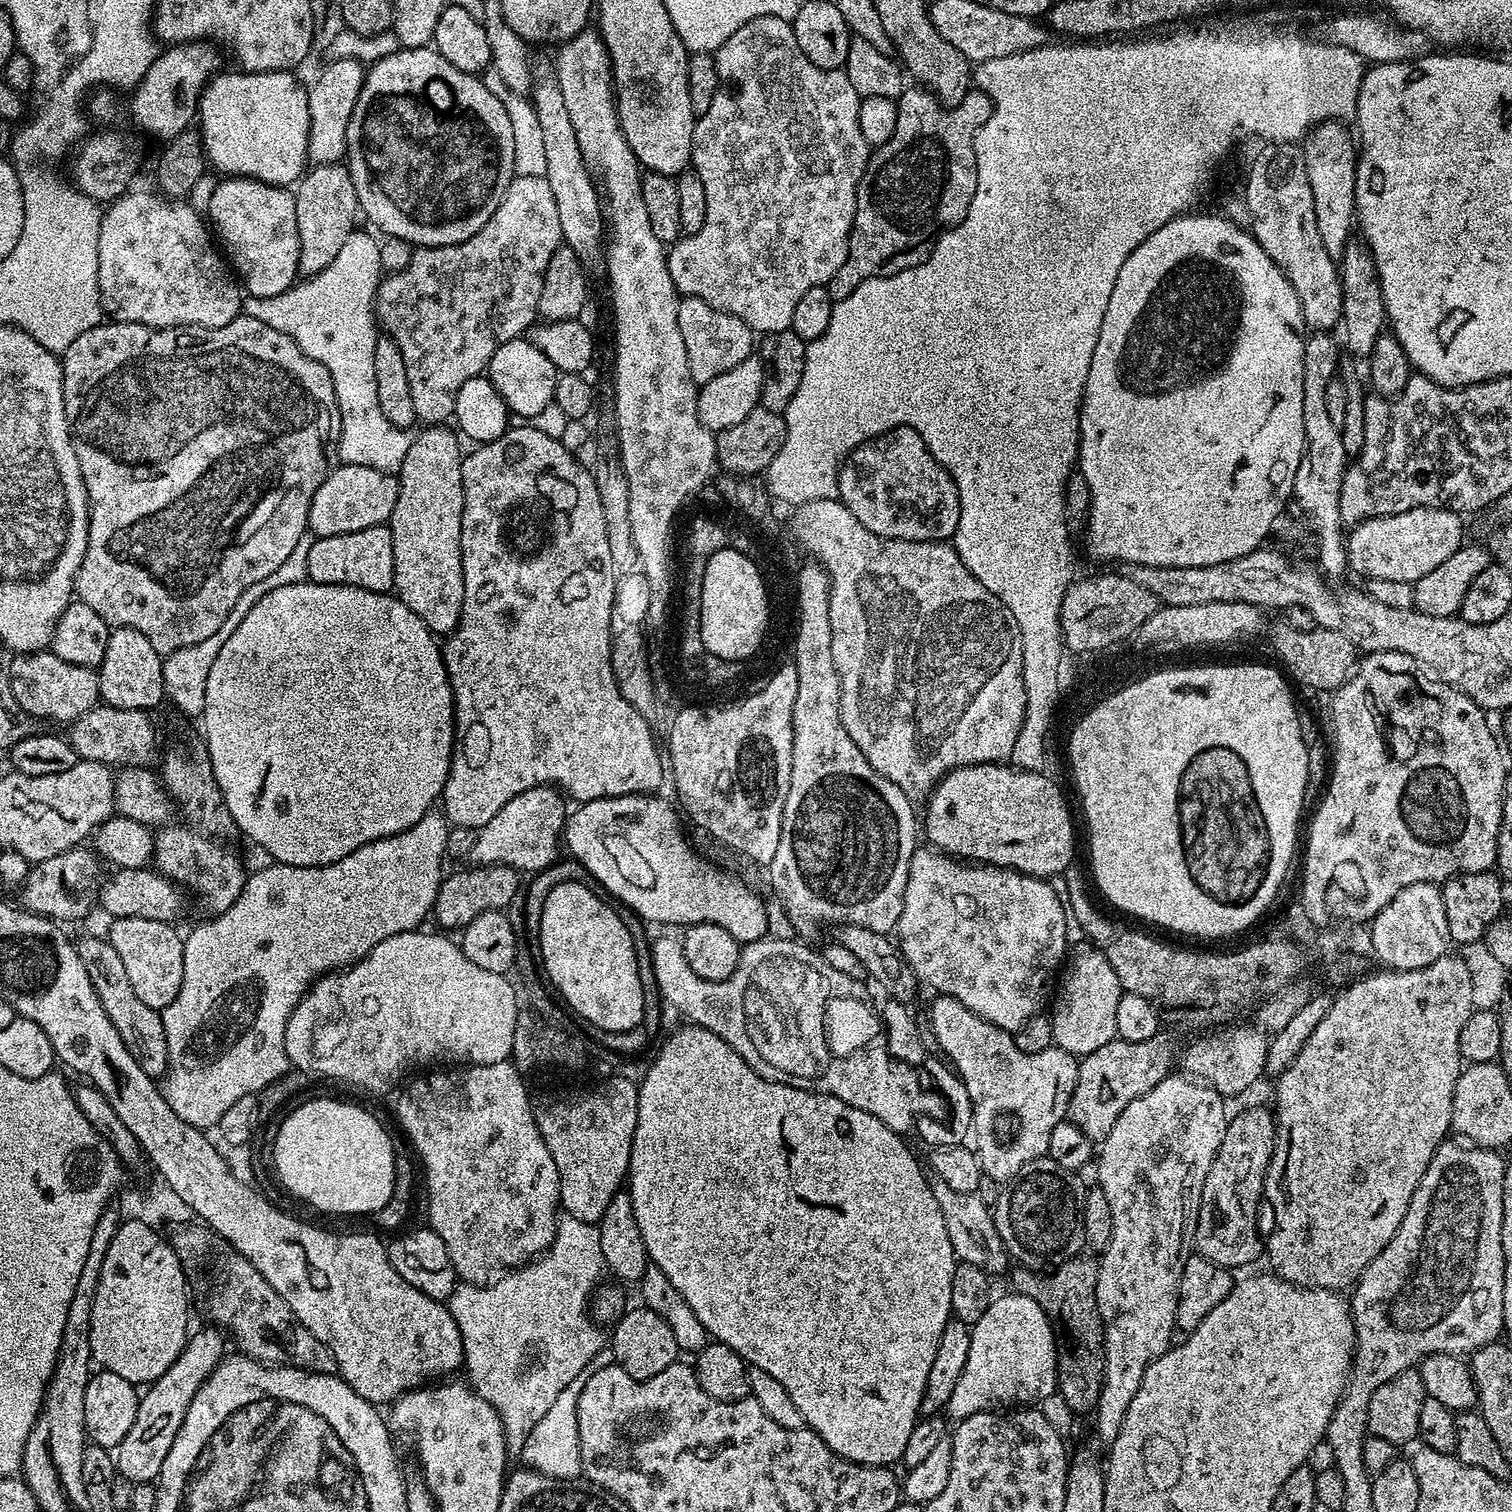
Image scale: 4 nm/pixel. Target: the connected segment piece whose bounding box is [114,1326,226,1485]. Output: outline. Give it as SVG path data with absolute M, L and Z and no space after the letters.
M215 1326L207 1327L201 1332L193 1331L174 1366L170 1366L162 1378L143 1389L134 1426L130 1426L126 1438L122 1438L114 1450L117 1473L125 1476L133 1485L151 1484L159 1477L162 1462L166 1462L166 1454L170 1454L170 1446L174 1446L174 1438L186 1418L186 1410L190 1402L194 1402L194 1394L198 1394L200 1387L208 1381L226 1355L225 1333Z

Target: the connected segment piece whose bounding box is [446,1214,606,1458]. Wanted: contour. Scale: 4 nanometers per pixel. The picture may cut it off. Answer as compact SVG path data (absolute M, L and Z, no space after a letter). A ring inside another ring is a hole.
M567 1214L561 1215L556 1222L554 1242L544 1251L544 1255L536 1257L535 1260L525 1264L523 1268L505 1272L503 1276L494 1280L491 1284L481 1286L479 1284L457 1283L456 1289L448 1295L446 1301L448 1309L454 1318L454 1322L458 1322L458 1330L462 1334L462 1346L464 1347L463 1367L466 1369L466 1372L468 1368L469 1377L467 1376L467 1379L470 1381L470 1386L474 1391L483 1400L490 1402L492 1407L496 1409L496 1413L500 1415L509 1457L519 1457L520 1451L524 1448L526 1438L530 1438L530 1430L534 1430L534 1426L538 1426L539 1420L546 1415L546 1410L550 1410L550 1406L554 1406L554 1401L558 1399L558 1394L562 1394L562 1390L566 1390L566 1386L570 1386L570 1382L574 1382L574 1378L578 1378L578 1374L588 1372L593 1367L592 1359L603 1348L605 1351L606 1332L600 1329L603 1327L593 1319L589 1312L590 1297L597 1291L598 1286L596 1286L596 1283L599 1282L600 1275L605 1275L606 1272L602 1254L603 1243L599 1241L599 1236L600 1229L596 1224L582 1222L578 1218ZM534 1352L536 1352L536 1361L533 1364L528 1364L528 1358Z

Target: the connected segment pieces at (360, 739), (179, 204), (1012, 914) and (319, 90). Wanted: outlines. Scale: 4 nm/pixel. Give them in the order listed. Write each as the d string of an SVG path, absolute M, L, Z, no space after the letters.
M291 584L278 586L270 594L262 594L250 614L238 622L234 634L226 638L210 675L206 680L206 706L203 743L208 749L208 757L214 770L214 778L224 795L226 806L234 818L239 835L249 836L264 852L272 855L277 864L289 864L299 868L317 868L338 862L358 846L366 846L378 838L393 836L413 828L427 812L433 811L432 804L441 799L446 786L446 778L452 765L452 750L456 729L452 718L452 687L448 681L448 671L444 665L441 645L437 637L400 600L387 592L375 592L358 586L345 584Z
M129 190L123 196L111 201L103 209L100 217L100 233L98 234L98 286L100 287L100 307L107 315L108 312L112 315L109 317L113 321L125 324L141 324L147 328L187 328L189 326L217 328L218 326L226 326L226 322L230 322L236 316L241 315L241 285L234 279L233 273L230 271L221 249L218 247L217 241L206 223L205 217L201 213L200 216L183 199L169 198L156 190L153 190L153 192Z
M931 846L917 847L916 852L910 858L908 877L906 878L906 892L902 902L902 914L898 918L894 929L899 952L906 963L911 966L912 973L915 974L921 985L929 984L934 990L933 993L952 996L958 1002L962 1002L962 1006L966 1006L974 1014L986 1018L986 1022L1015 1034L1027 1020L1041 1015L1045 1011L1046 1005L1053 995L1058 973L1065 963L1066 953L1070 948L1070 939L1068 940L1070 916L1066 911L1065 901L1062 899L1061 893L1059 891L1056 893L1048 884L1051 883L1047 879L1039 876L1027 876L1025 872L1015 872L1012 868L997 868L995 864L987 862L965 862Z
M333 59L330 62L330 65L328 65L322 72L322 74L317 78L316 82L312 85L309 85L308 88L308 100L307 100L307 108L310 110L310 134L308 135L308 159L313 165L317 164L334 164L339 163L347 153L347 148L345 146L346 144L346 131L349 130L349 124L350 124L350 117L354 112L354 105L357 101L358 94L361 92L361 87L364 84L364 73L365 73L365 67L363 66L363 63L359 60L354 59Z

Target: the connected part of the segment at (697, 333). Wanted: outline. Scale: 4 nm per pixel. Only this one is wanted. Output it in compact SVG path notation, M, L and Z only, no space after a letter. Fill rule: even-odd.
M686 296L681 299L678 306L678 330L682 330L682 342L686 342L690 374L698 386L710 382L718 374L732 370L754 352L752 328L734 314L714 310L714 306L702 302L702 298Z

